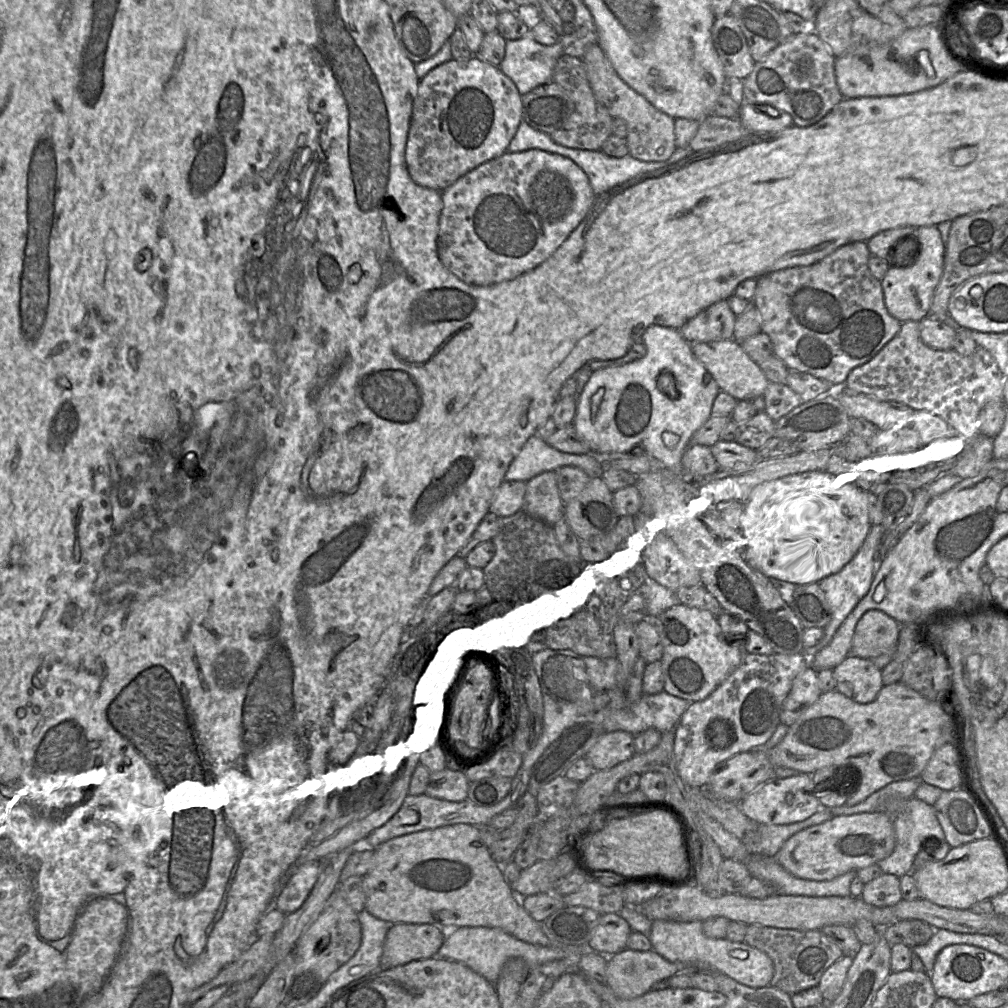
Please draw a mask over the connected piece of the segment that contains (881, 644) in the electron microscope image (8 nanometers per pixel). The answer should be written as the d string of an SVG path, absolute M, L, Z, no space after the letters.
M878 608L868 609L855 626L850 654L871 658L886 649L894 649L900 626L885 611Z

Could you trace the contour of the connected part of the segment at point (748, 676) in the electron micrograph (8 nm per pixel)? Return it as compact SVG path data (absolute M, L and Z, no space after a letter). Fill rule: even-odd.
M744 653L741 664L707 698L688 702L676 723L673 758L684 784L703 788L714 767L735 754L762 748L780 722L780 710L793 680L808 665L805 653Z

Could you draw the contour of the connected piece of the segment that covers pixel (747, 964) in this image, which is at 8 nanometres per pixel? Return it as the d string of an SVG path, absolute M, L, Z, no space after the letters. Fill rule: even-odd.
M652 921L648 936L652 950L670 962L680 962L686 967L691 967L695 972L720 972L752 988L770 985L774 975L774 965L765 952L744 941L732 942L726 938L709 938L703 933L702 922Z

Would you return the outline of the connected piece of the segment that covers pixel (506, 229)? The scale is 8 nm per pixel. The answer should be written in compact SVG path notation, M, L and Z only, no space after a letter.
M532 149L522 152L506 151L501 156L492 159L459 178L450 187L441 192L443 208L439 221L437 253L442 265L454 277L473 286L490 287L503 282L511 281L548 262L561 249L574 231L588 215L596 199L587 175L571 159L542 150Z

